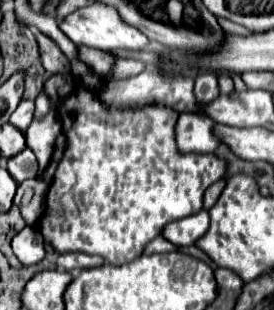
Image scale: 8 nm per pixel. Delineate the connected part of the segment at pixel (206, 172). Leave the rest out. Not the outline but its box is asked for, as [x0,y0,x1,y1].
[40,87,226,265]

